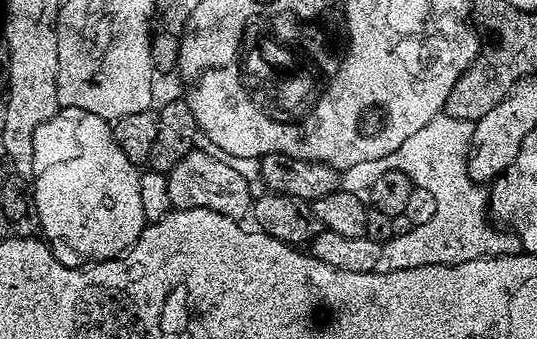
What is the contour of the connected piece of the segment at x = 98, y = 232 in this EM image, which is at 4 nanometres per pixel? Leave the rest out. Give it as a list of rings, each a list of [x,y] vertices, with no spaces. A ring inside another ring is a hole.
[[[75,107],[61,108],[40,129],[36,129],[36,137],[32,139],[32,186],[34,188],[34,200],[36,201],[36,213],[40,217],[42,226],[41,234],[48,244],[54,256],[61,263],[74,265],[79,262],[78,255],[82,261],[101,261],[104,259],[117,259],[119,255],[125,255],[133,247],[135,241],[140,237],[140,233],[146,228],[147,221],[144,217],[144,209],[140,202],[140,171],[128,157],[124,157],[124,149],[116,145],[113,126],[107,120],[96,117],[96,113],[88,113],[84,109]]]

